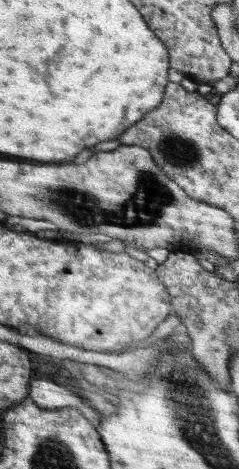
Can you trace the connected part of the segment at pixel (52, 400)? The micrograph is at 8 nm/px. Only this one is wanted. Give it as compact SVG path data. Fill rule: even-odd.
M48 378L34 380L30 387L30 399L46 410L77 408L94 424L99 424L102 418L98 411L92 409L87 399Z

